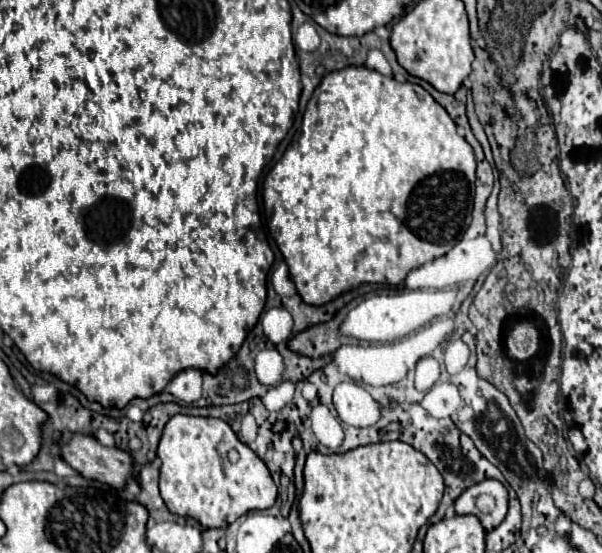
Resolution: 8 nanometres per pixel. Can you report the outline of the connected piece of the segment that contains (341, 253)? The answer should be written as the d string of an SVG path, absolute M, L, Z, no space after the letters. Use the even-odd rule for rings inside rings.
M346 66L342 70L330 72L322 78L320 86L314 90L302 120L300 134L284 152L284 158L270 170L264 180L264 216L268 222L268 230L276 240L288 268L292 282L296 284L298 294L304 302L322 304L340 296L346 290L360 286L362 282L386 282L390 286L398 286L404 282L406 274L412 268L418 268L448 250L462 238L472 218L472 200L474 200L474 182L476 182L476 160L472 146L458 134L454 120L446 114L446 110L434 102L434 98L418 84L412 82L396 82L394 78L382 76L376 70L366 66Z

